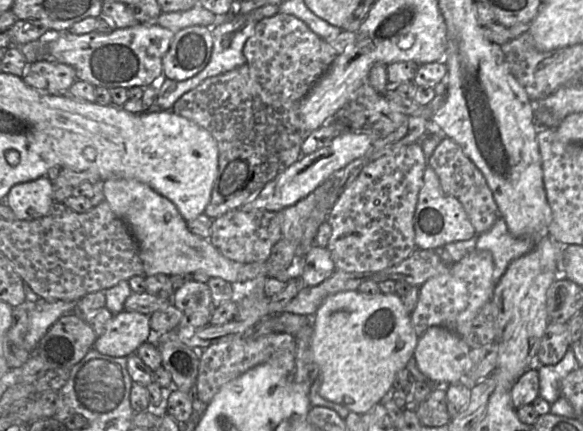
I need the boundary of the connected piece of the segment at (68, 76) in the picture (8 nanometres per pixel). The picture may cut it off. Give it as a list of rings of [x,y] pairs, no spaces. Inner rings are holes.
[[[40,60],[28,65],[22,78],[28,86],[39,92],[48,92],[49,95],[68,93],[77,81],[73,67],[53,60]]]

